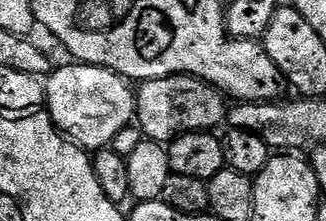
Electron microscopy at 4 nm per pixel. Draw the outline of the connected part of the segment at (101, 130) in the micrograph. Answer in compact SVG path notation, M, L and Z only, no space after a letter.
M69 64L51 69L46 83L45 109L54 121L54 125L62 131L63 135L74 145L82 147L87 152L97 152L109 147L116 132L124 132L124 128L131 125L136 118L136 90L131 79L112 72L103 66L88 66L85 64Z

